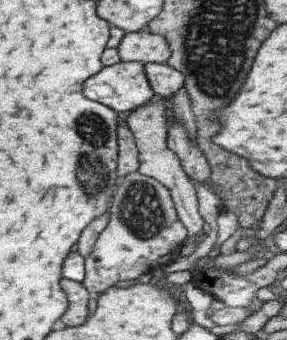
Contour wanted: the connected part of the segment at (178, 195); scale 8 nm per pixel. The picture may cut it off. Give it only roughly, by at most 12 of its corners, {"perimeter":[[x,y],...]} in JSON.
{"perimeter":[[166,102],[124,121],[136,171],[169,190],[186,239],[203,243],[195,188],[166,146]]}

